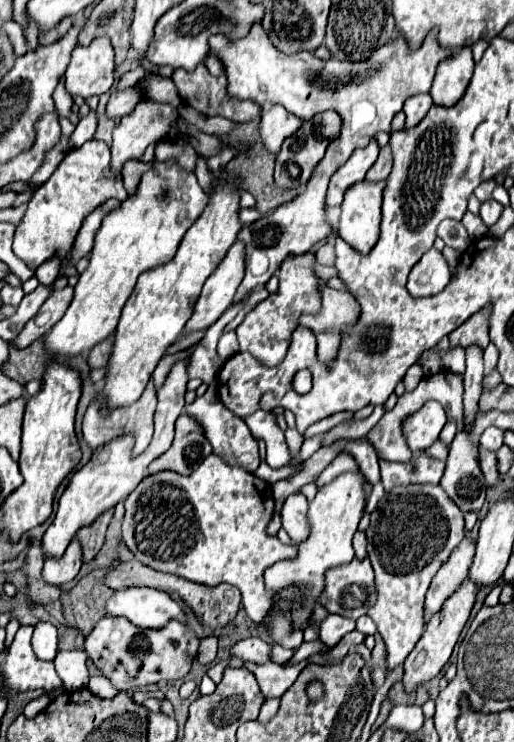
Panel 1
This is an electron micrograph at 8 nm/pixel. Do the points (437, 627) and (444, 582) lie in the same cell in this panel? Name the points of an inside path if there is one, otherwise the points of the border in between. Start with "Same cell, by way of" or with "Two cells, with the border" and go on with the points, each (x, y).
Two cells, with the border (427, 621), (435, 613), (439, 613), (445, 601), (451, 595), (454, 595), (455, 591), (458, 591), (459, 587), (468, 580)

